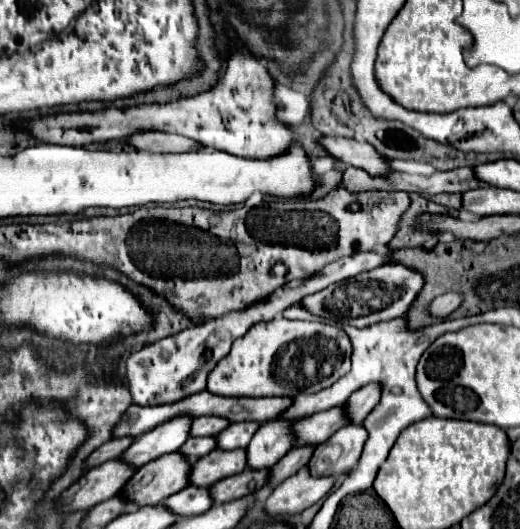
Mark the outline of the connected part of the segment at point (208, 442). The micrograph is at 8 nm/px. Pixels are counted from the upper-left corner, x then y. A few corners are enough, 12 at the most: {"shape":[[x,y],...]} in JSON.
{"shape":[[213,436],[189,438],[179,452],[185,458],[205,456],[217,448]]}

